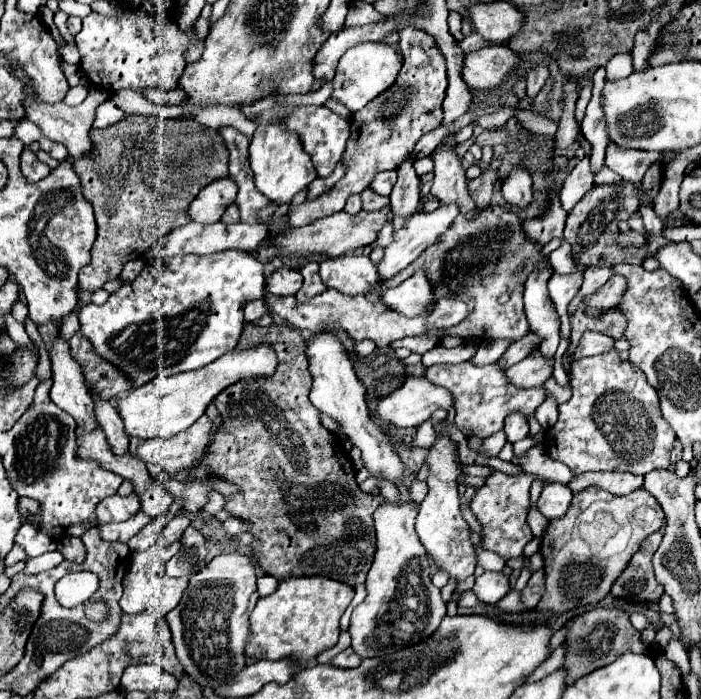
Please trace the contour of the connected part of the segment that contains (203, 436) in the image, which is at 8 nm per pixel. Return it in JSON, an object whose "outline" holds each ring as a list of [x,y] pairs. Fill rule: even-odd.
{"outline":[[[204,414],[188,430],[158,440],[142,440],[138,446],[138,458],[160,466],[168,476],[176,476],[182,470],[190,470],[200,458],[212,438],[212,420]]]}

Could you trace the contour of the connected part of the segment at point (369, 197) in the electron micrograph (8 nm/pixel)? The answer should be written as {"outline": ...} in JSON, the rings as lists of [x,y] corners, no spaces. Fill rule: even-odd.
{"outline":[[[370,188],[362,190],[360,196],[362,196],[362,208],[364,210],[378,210],[378,208],[386,206],[386,198],[380,194],[374,194],[374,190],[370,190]]]}

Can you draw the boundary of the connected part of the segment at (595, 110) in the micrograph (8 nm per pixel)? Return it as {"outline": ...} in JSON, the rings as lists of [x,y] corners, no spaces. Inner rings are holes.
{"outline":[[[596,70],[592,98],[590,98],[590,104],[586,108],[586,116],[580,126],[584,138],[590,140],[590,144],[592,144],[590,164],[592,164],[594,172],[604,166],[604,150],[608,144],[606,120],[604,120],[604,110],[602,110],[602,90],[604,90],[604,70]]]}

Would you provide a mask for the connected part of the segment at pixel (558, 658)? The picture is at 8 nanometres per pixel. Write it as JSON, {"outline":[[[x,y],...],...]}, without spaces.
{"outline":[[[562,644],[552,652],[552,656],[546,660],[546,662],[542,662],[542,668],[538,668],[536,670],[536,674],[532,674],[530,678],[528,678],[528,682],[536,682],[536,680],[542,680],[544,676],[548,676],[550,672],[554,672],[554,670],[558,670],[560,666],[562,666],[562,654],[566,654],[566,650],[562,650]]]}

